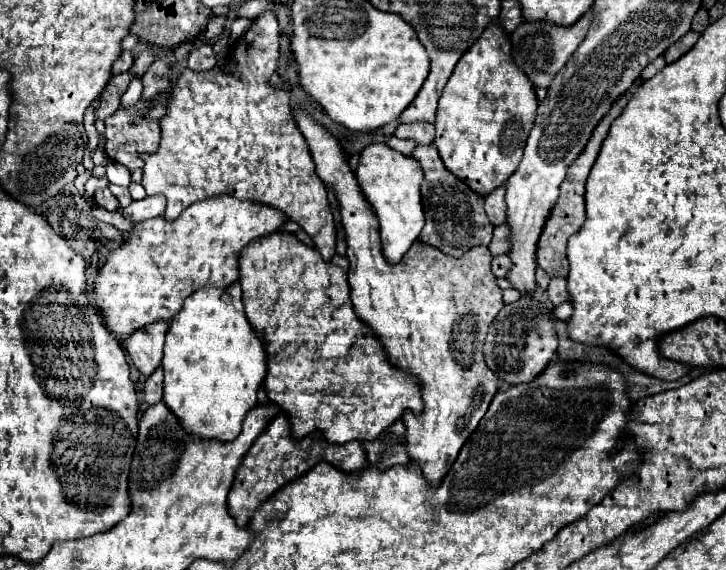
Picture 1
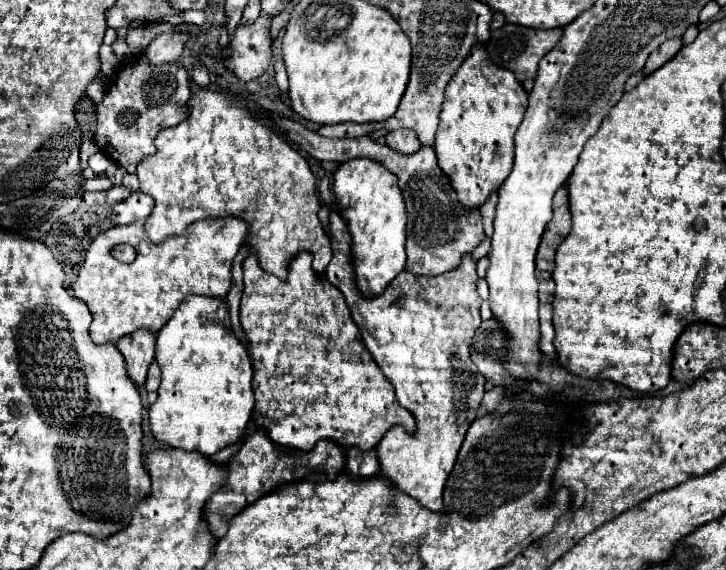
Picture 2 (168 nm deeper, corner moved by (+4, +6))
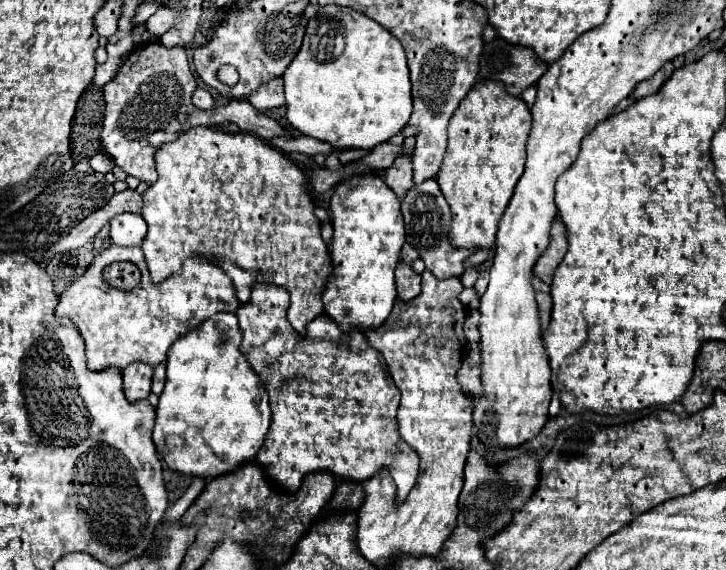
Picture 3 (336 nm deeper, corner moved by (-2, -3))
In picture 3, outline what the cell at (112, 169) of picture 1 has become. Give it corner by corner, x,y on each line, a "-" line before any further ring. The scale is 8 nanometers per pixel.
98,153
98,155
94,155
94,157
90,159
90,165
94,165
94,169
100,171
100,173
108,173
108,171
112,171
114,161
112,161
106,153

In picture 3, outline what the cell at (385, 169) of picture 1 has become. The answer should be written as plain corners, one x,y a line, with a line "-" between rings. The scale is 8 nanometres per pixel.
368,173
368,175
358,175
350,181
344,181
334,189
330,199
330,213
332,213
334,235
332,235
332,243
328,245
328,251
330,251
330,261
334,269
322,293
324,311
346,333
350,333
352,329
364,331
370,327
380,327
390,315
396,301
394,269
400,261
400,249
406,239
400,201
394,195
394,191
386,187
382,177

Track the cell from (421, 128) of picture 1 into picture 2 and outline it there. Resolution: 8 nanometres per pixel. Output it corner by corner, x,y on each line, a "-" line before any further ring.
404,128
388,132
386,142
388,142
390,148
394,148
398,152
404,152
404,154
412,154
420,148
420,140
416,138
416,132
414,130
404,130

